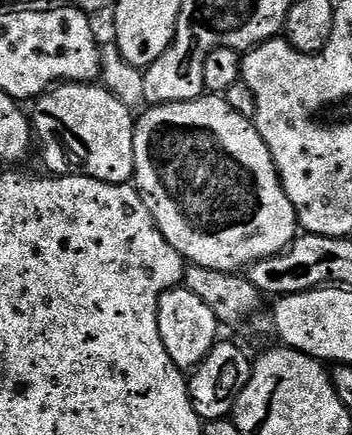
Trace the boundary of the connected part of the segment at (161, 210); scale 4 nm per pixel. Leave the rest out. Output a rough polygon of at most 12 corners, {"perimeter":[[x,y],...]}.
{"perimeter":[[224,96],[136,118],[135,188],[189,265],[248,270],[297,212]]}

